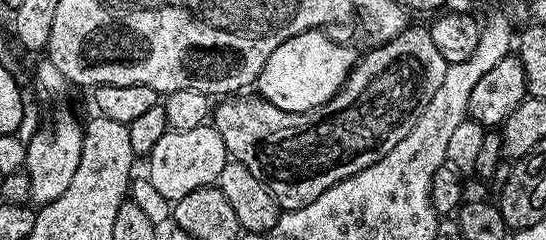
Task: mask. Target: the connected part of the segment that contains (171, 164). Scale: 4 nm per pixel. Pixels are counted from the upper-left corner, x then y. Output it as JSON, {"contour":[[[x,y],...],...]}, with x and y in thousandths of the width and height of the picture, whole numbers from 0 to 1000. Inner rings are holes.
{"contour":[[[374,521],[330,546],[310,538],[267,650],[266,742],[295,800],[295,821],[319,838],[339,821],[339,804],[353,804],[353,788],[399,767],[405,704],[412,704],[416,675],[419,650],[412,588],[405,588],[405,554],[397,554],[394,525]]]}

